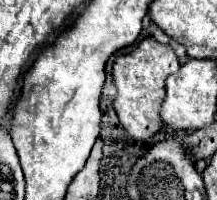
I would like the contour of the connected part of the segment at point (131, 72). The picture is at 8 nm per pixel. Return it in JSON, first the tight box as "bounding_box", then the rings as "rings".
{"bounding_box":[113,37,179,141],"rings":[[[153,37],[139,41],[135,51],[129,55],[119,55],[113,63],[113,81],[117,87],[115,111],[123,129],[137,141],[145,141],[163,129],[159,117],[161,103],[165,99],[165,79],[171,73],[179,71],[179,61],[169,45],[157,43]]]}

